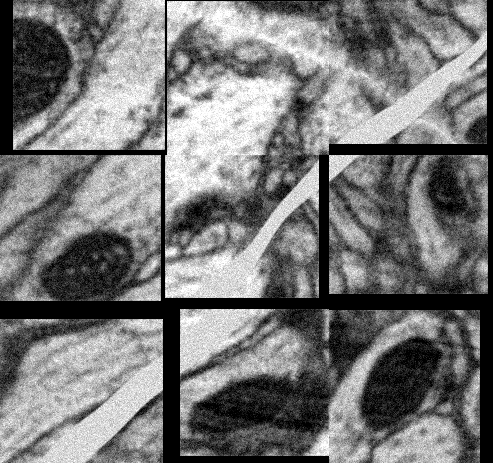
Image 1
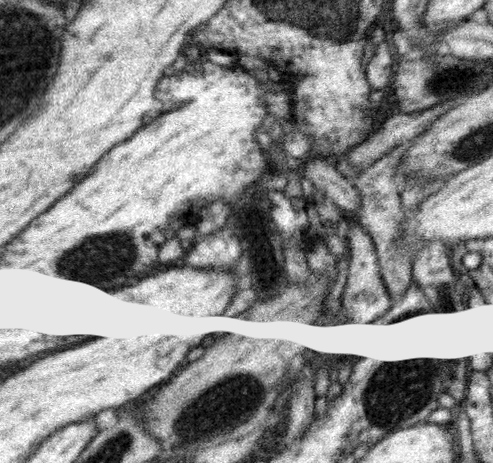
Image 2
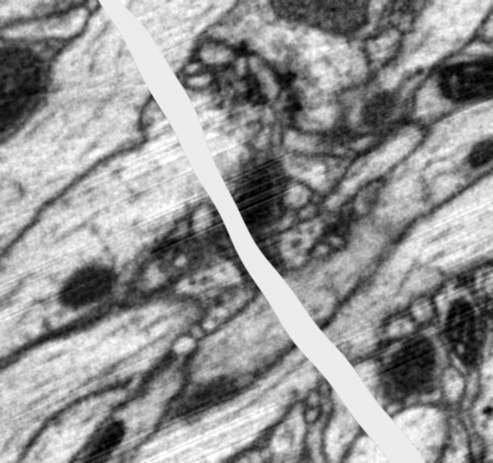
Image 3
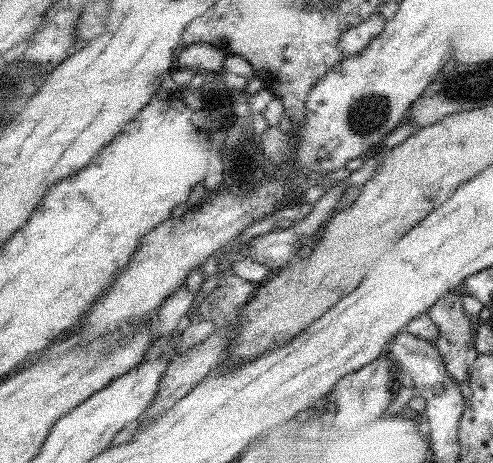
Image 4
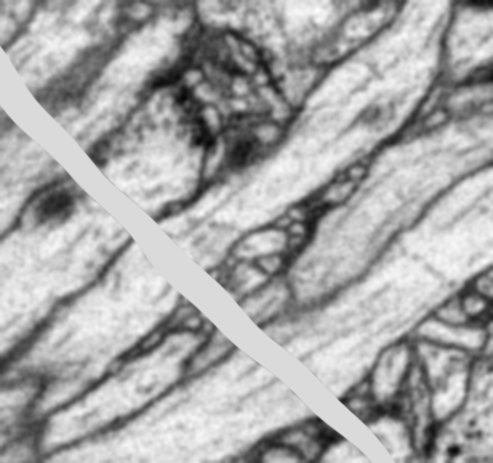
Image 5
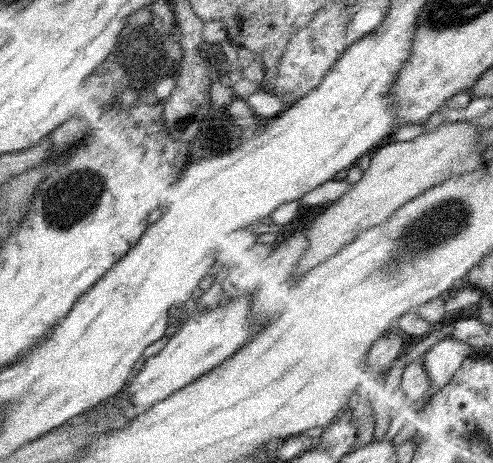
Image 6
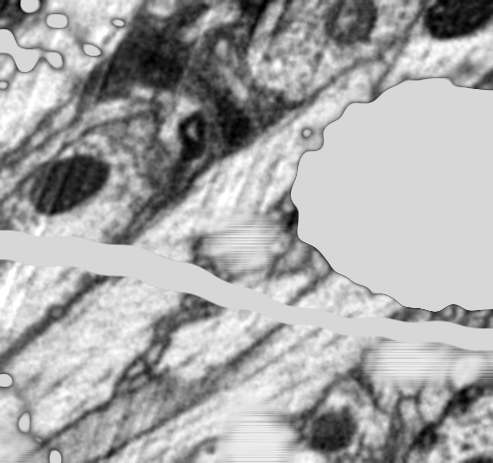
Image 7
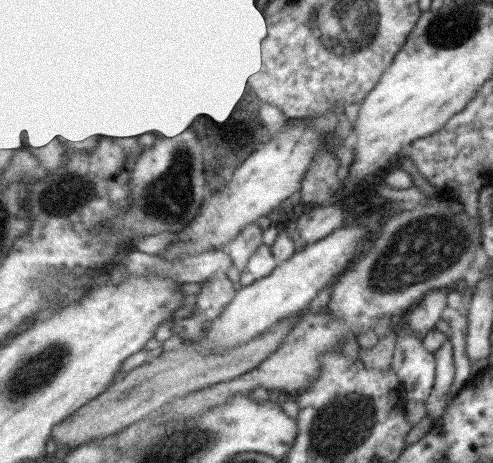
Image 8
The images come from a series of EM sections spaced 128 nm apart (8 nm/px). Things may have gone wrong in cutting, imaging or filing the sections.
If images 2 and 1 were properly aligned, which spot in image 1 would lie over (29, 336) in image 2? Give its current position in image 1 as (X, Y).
(17, 293)

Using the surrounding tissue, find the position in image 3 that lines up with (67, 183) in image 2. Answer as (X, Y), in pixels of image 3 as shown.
(59, 193)

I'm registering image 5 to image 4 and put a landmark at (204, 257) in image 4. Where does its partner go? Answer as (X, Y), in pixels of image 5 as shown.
(217, 250)

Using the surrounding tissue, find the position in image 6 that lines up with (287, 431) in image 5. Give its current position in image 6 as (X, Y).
(303, 441)

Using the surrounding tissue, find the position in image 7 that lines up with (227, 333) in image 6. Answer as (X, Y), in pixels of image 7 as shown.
(220, 342)

